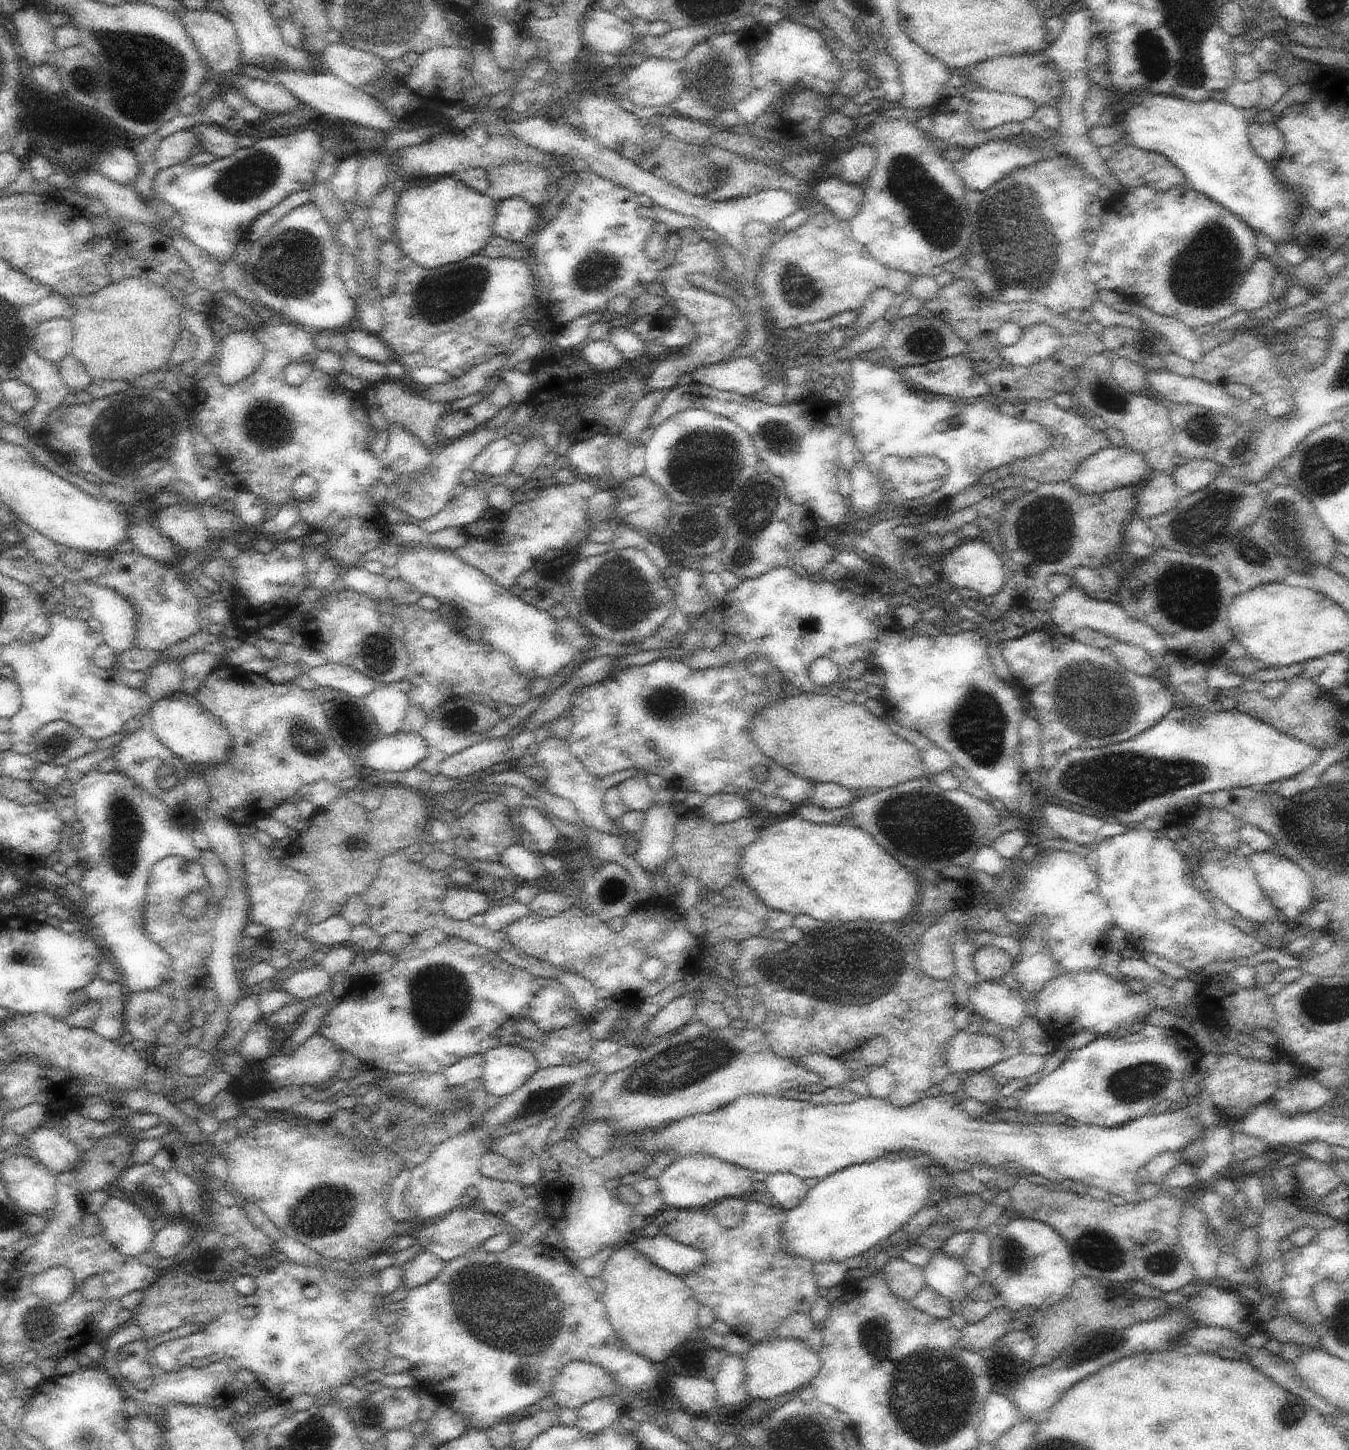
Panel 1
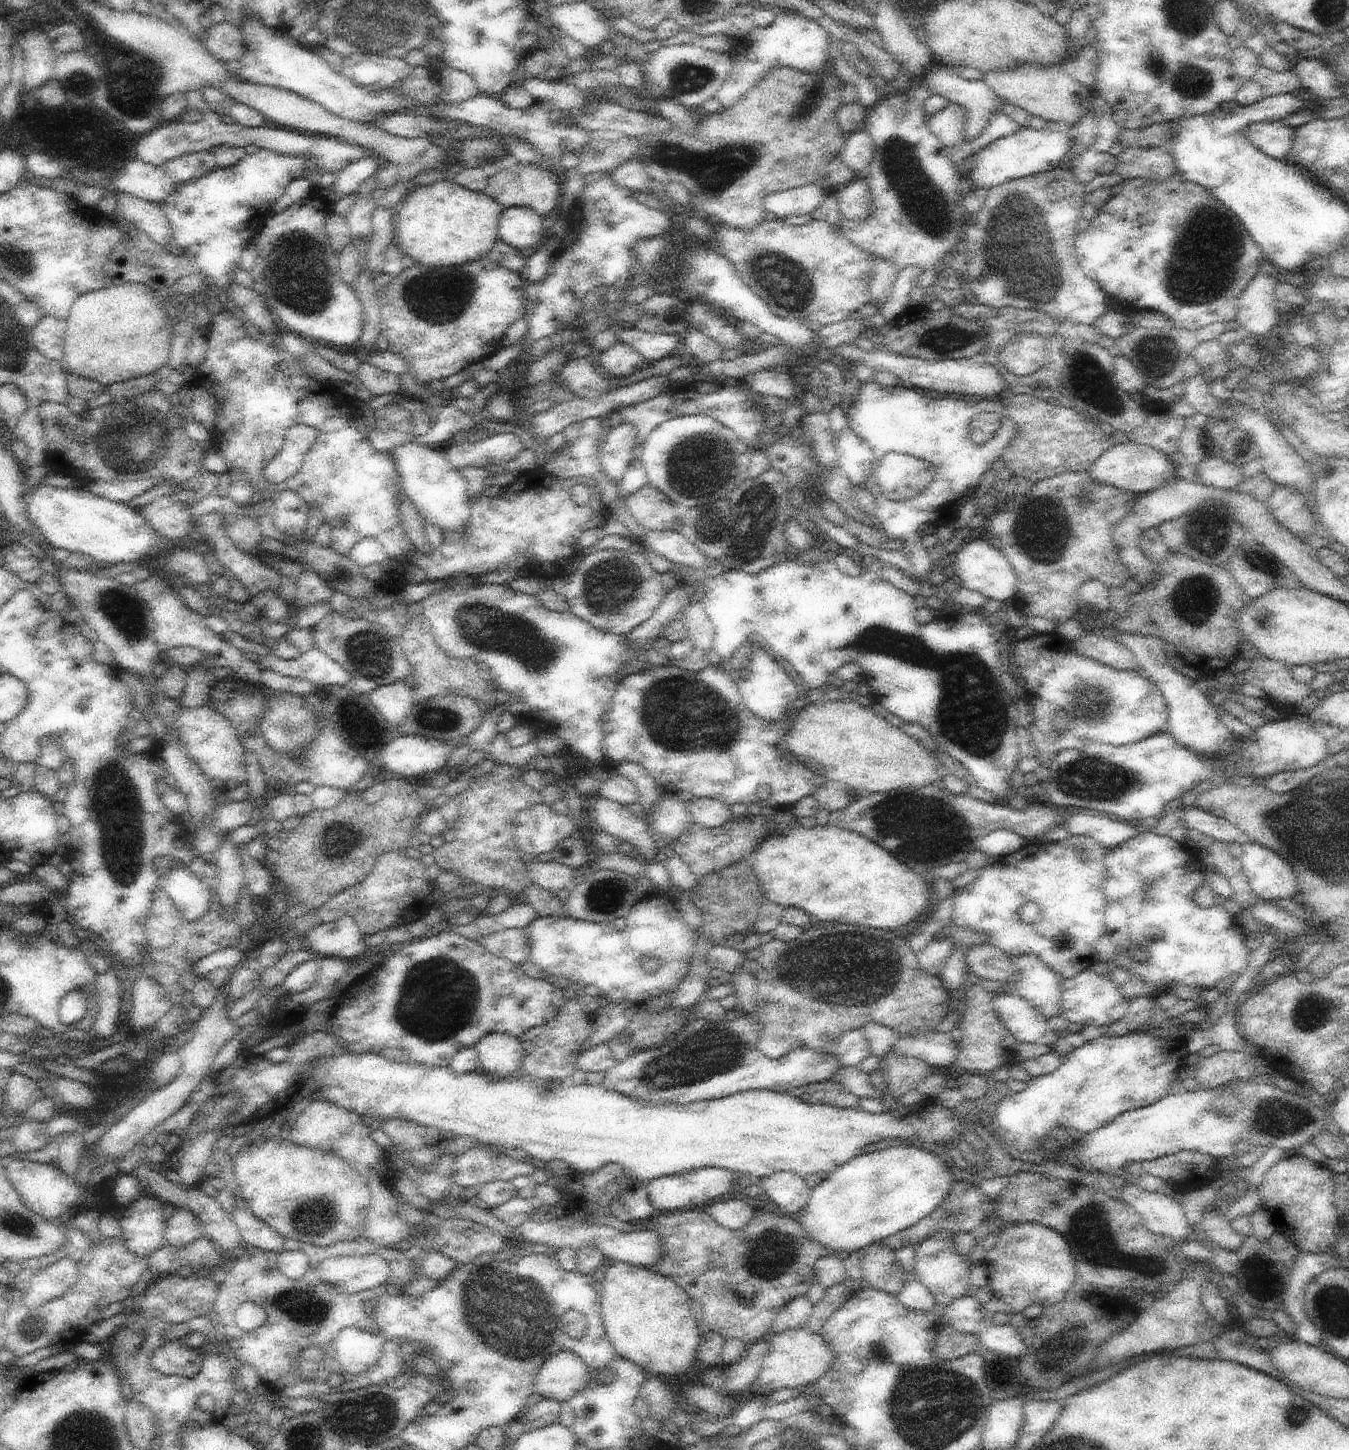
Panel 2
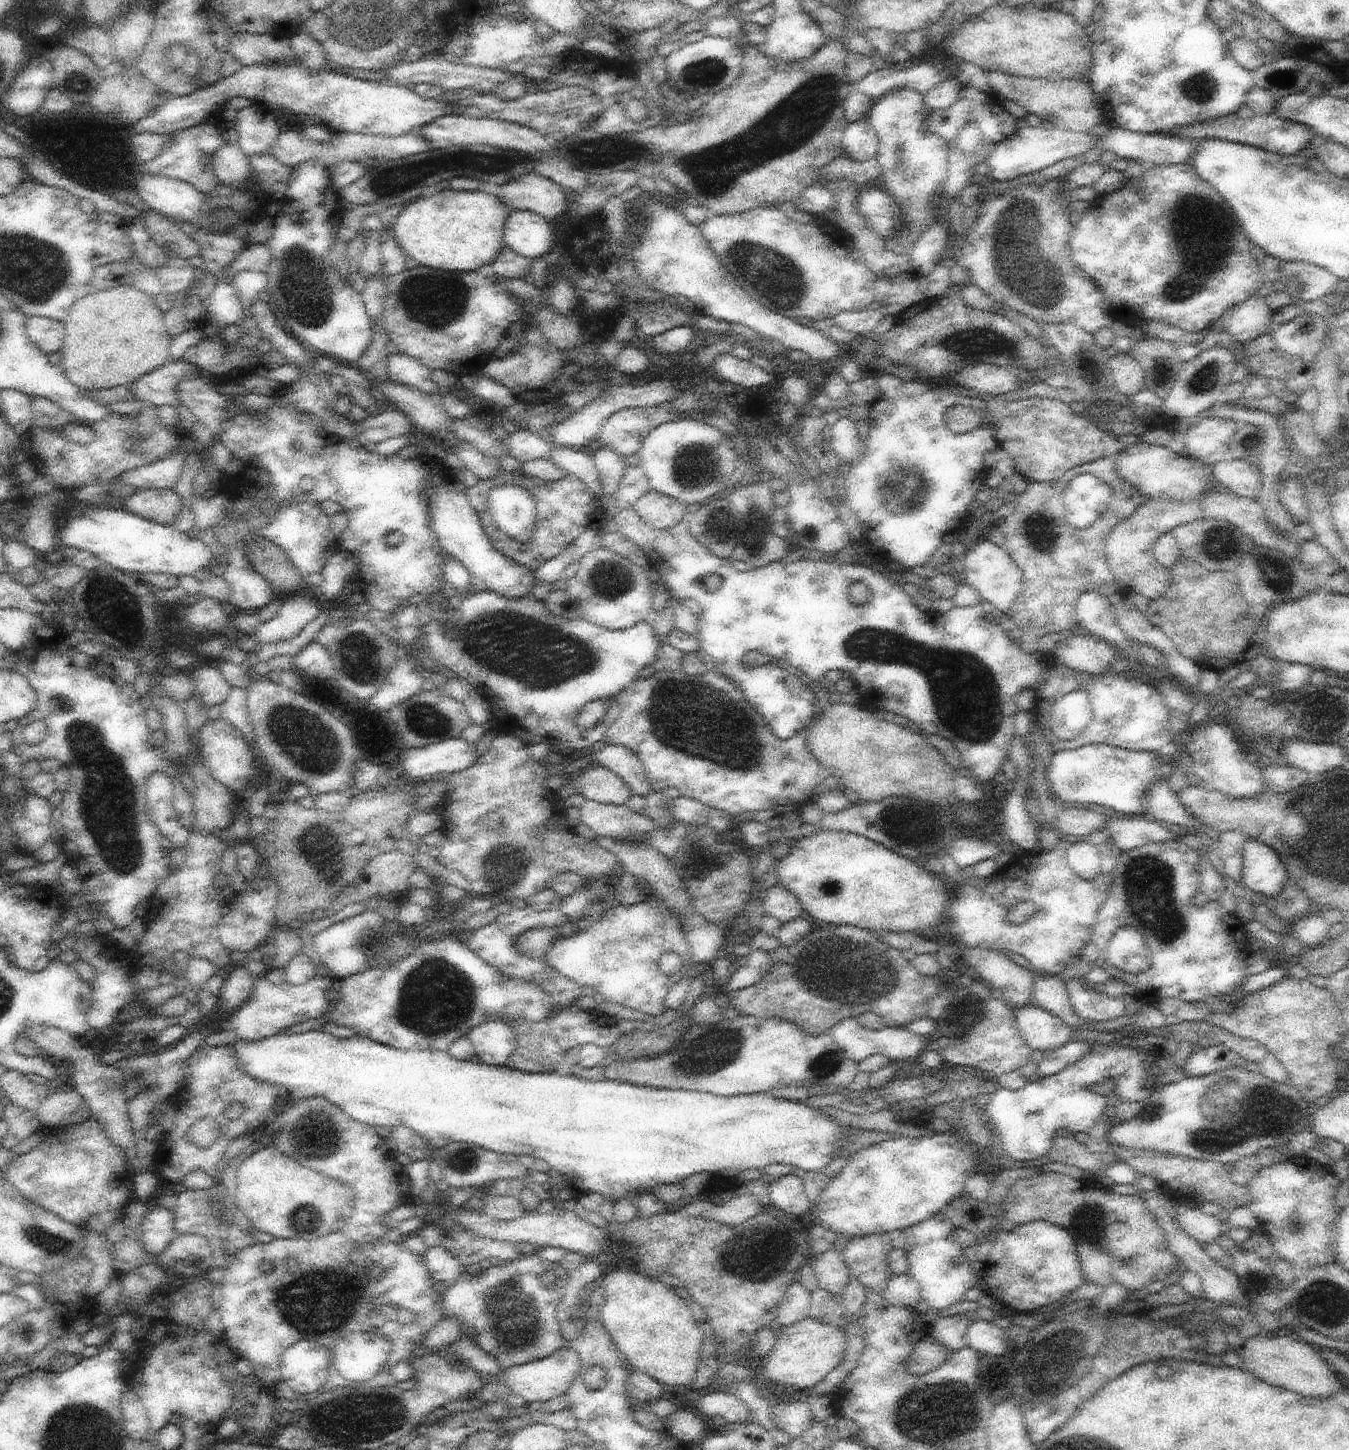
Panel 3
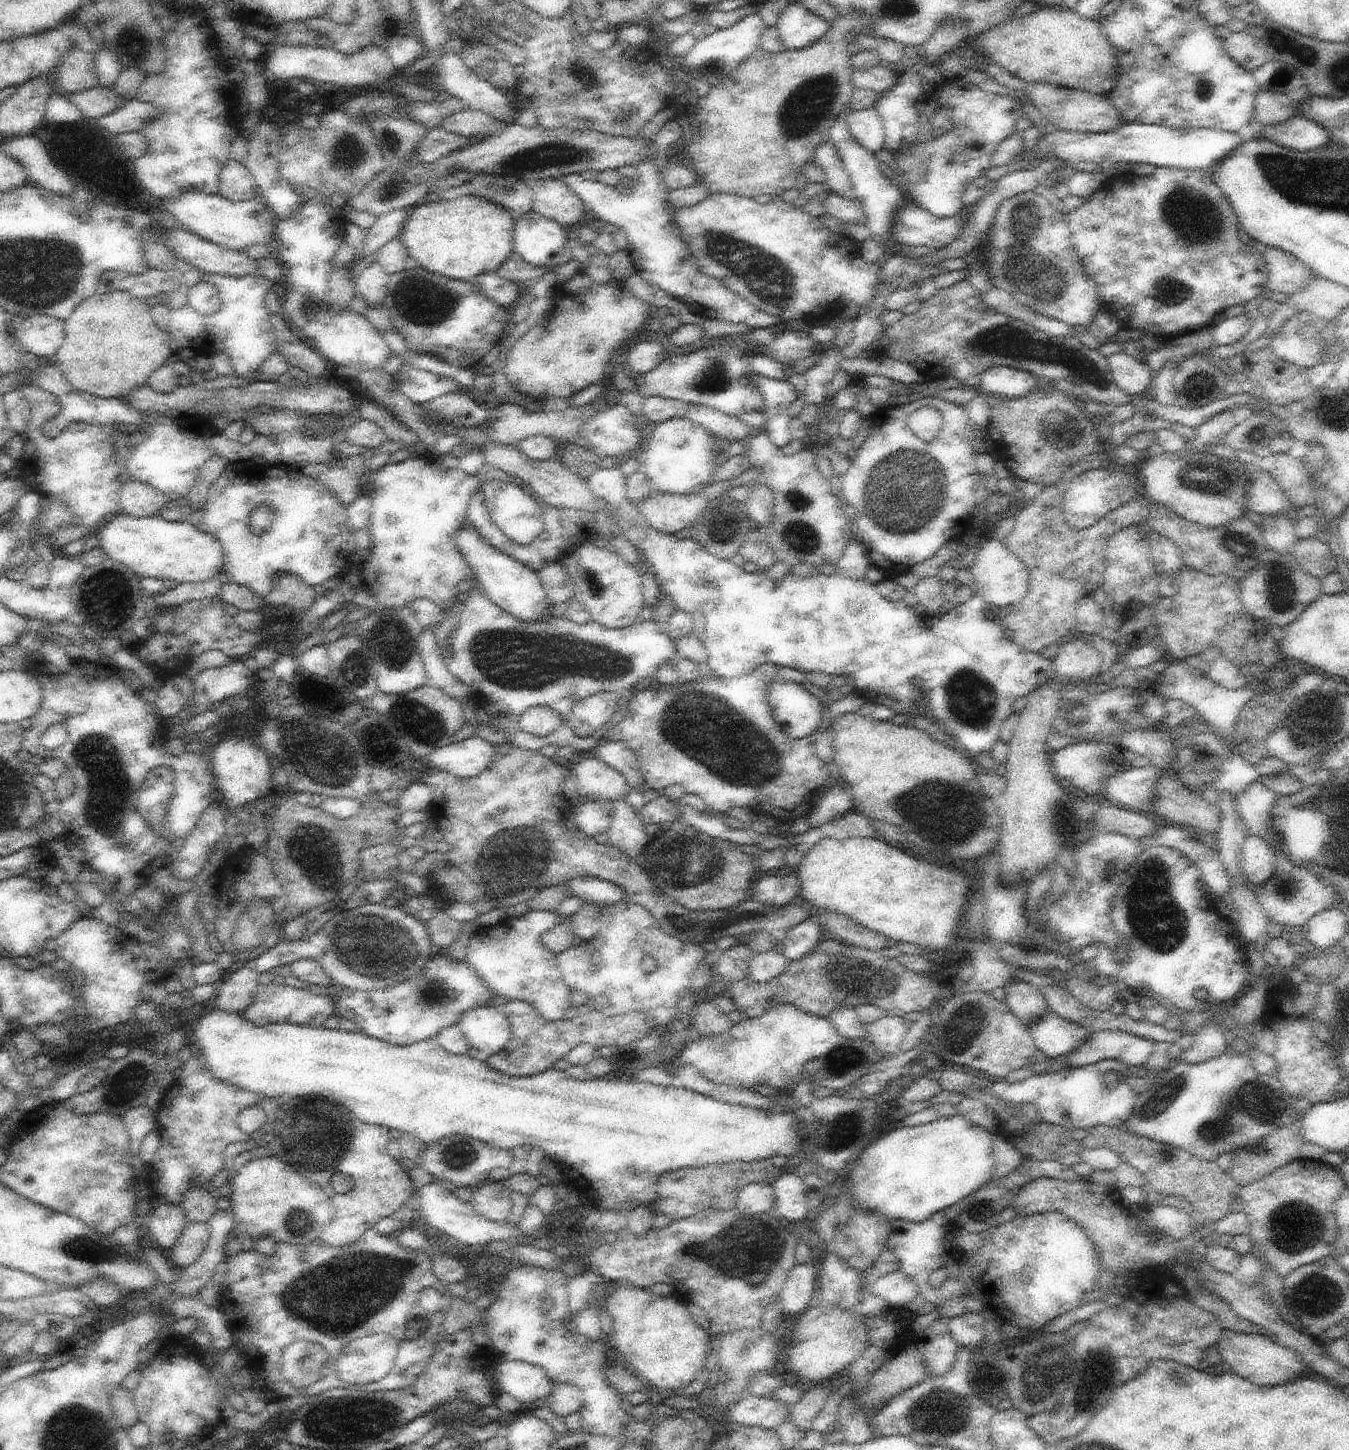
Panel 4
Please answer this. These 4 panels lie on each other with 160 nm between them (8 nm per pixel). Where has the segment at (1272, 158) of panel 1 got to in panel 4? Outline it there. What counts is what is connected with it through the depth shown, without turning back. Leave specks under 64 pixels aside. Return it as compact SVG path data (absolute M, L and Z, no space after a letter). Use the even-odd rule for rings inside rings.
M1300 114L1288 118L1288 120L1282 122L1282 124L1262 127L1264 134L1262 134L1261 139L1274 140L1275 144L1282 144L1282 147L1290 148L1290 151L1316 151L1332 144L1330 134L1328 134L1318 122L1314 122L1314 120L1310 120L1310 118L1306 118L1306 116L1301 116Z

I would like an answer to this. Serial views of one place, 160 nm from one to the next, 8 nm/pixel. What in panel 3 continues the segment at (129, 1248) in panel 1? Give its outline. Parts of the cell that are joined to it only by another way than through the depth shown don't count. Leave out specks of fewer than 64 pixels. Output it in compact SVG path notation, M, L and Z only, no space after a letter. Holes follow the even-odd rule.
M157 1203L149 1204L145 1218L140 1224L143 1250L159 1257L179 1235L175 1229L174 1210Z

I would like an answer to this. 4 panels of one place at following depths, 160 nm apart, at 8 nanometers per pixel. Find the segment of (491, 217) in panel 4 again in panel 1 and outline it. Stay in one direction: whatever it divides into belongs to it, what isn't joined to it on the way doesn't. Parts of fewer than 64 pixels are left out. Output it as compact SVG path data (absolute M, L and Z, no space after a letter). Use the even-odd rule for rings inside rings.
M452 175L438 176L430 186L412 184L398 199L395 241L406 260L427 269L460 262L482 251L495 235L497 205L493 196L476 192Z

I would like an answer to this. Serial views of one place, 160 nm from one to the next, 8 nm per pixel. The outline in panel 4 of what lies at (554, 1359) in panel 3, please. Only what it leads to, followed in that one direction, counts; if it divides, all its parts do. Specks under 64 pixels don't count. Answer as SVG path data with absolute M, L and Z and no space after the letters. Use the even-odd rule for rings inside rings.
M500 1361L495 1380L500 1392L508 1393L528 1409L537 1400L548 1399L554 1387L546 1370L525 1361Z

